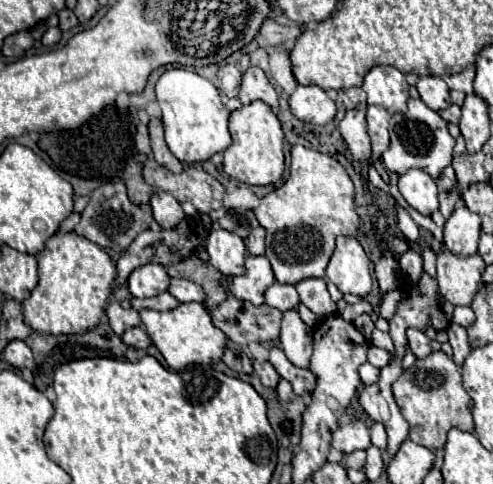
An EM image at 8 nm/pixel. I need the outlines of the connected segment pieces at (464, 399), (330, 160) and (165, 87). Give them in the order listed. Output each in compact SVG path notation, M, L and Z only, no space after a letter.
M442 351L430 353L424 359L416 359L410 369L404 369L392 383L392 393L404 419L410 423L410 439L418 445L438 451L446 445L448 429L456 427L462 431L474 431L472 399L462 387L458 365Z
M302 145L292 147L290 177L284 181L282 187L260 199L260 205L254 209L254 215L258 223L266 229L266 257L274 269L276 281L290 285L296 285L310 277L324 277L326 265L334 251L336 237L338 235L354 237L360 227L360 217L354 209L354 183L348 177L346 169L334 157Z
M182 67L166 69L156 81L156 99L162 109L162 123L168 149L182 163L200 163L230 145L228 115L220 91L204 77Z

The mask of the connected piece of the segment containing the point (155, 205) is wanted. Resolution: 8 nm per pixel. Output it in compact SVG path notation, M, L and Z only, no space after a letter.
M156 191L150 199L150 205L152 205L154 219L162 229L172 229L184 219L184 211L180 203L166 191Z

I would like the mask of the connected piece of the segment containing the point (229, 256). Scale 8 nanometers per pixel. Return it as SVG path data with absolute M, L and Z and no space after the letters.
M214 227L206 241L206 251L210 255L210 265L220 271L226 277L244 275L244 259L246 259L246 247L242 237Z

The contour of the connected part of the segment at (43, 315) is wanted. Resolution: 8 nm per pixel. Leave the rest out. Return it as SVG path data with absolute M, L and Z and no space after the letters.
M54 233L38 255L40 281L22 303L24 323L38 333L70 335L88 333L100 325L116 279L116 263L96 243L72 233Z

